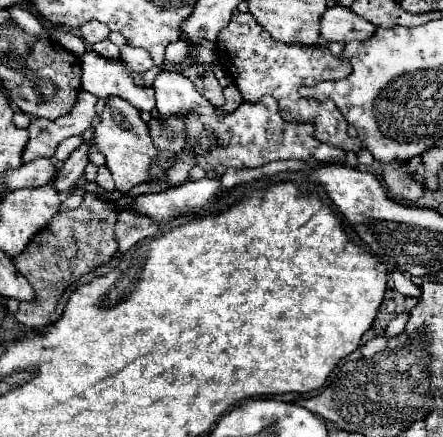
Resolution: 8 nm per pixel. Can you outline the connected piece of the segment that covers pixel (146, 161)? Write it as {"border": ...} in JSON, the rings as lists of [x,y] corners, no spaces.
{"border":[[[109,97],[109,103],[101,115],[101,125],[95,127],[95,145],[107,159],[107,167],[113,173],[113,181],[117,185],[117,191],[127,193],[131,187],[139,183],[151,181],[151,165],[159,163],[163,173],[173,167],[175,155],[159,151],[153,145],[153,139],[149,137],[149,129],[145,121],[139,117],[139,111],[125,99]]]}

